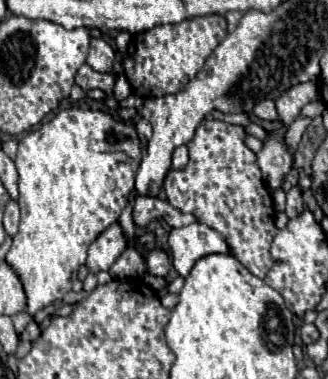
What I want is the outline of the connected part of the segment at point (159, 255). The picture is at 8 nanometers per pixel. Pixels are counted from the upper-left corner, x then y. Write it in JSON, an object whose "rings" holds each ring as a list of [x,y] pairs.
{"rings":[[[160,250],[150,252],[150,256],[146,258],[146,264],[148,264],[148,274],[152,274],[152,276],[166,276],[170,270],[170,260]]]}

